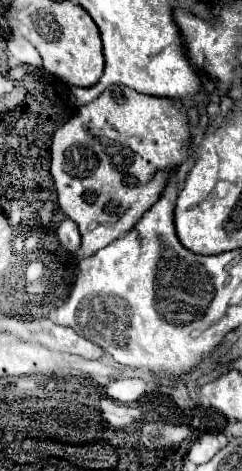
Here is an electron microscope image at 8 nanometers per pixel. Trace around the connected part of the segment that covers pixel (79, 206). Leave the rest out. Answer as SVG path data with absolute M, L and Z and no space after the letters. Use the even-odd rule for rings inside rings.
M112 85L104 89L100 97L96 97L88 105L82 105L80 111L52 135L50 173L56 185L58 205L64 215L78 225L82 235L82 247L72 253L76 259L92 257L92 253L96 253L104 245L110 245L136 225L136 219L140 219L146 209L150 209L160 199L160 193L164 191L170 175L168 169L178 167L186 161L182 149L184 143L190 141L190 137L190 117L184 99L152 97L136 93L126 85Z

